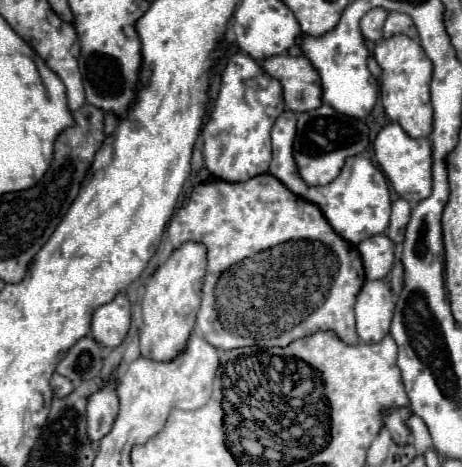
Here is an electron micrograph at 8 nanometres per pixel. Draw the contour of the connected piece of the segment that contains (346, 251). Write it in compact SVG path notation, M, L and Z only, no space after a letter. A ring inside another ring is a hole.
M258 175L246 183L226 183L226 181L210 181L210 183L200 183L194 187L188 203L184 207L180 207L174 217L168 223L168 239L172 241L174 249L178 249L182 243L186 241L196 241L206 245L206 279L204 279L204 287L202 287L202 303L200 303L200 311L196 317L196 329L202 333L202 337L214 345L216 349L236 349L236 347L246 347L246 345L258 345L258 347L286 347L292 341L300 339L300 337L308 337L314 335L318 331L332 331L340 341L344 341L346 345L356 345L360 343L356 329L354 329L354 301L358 291L364 285L366 273L364 273L364 265L362 265L362 257L360 251L356 249L356 245L346 243L340 235L334 233L334 229L328 225L326 217L322 215L320 207L294 195L292 191L288 191L276 177L272 175Z

